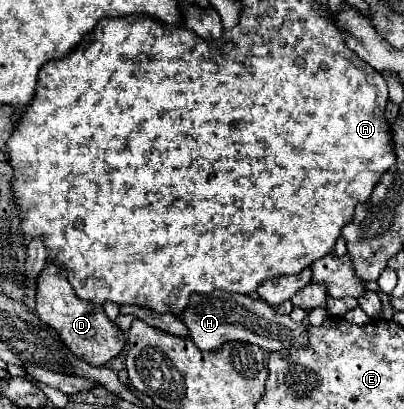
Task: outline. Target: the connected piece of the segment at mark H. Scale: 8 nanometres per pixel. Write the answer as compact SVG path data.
M227 291L213 293L193 293L189 305L177 315L189 329L189 339L201 349L219 349L227 341L247 341L255 343L267 351L279 351L283 347L303 347L307 345L305 323L291 321L289 315L279 315L273 307L263 301L255 301L249 295L237 295Z

